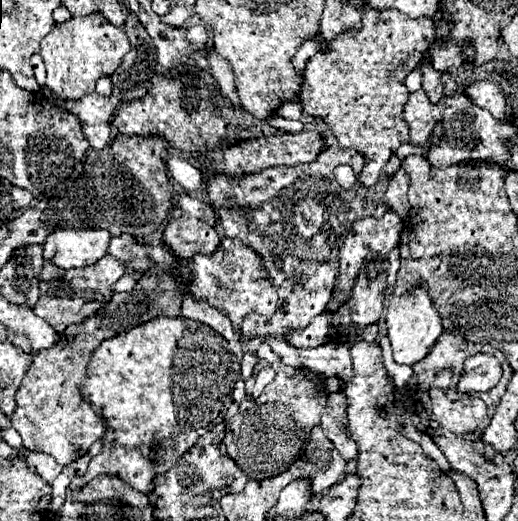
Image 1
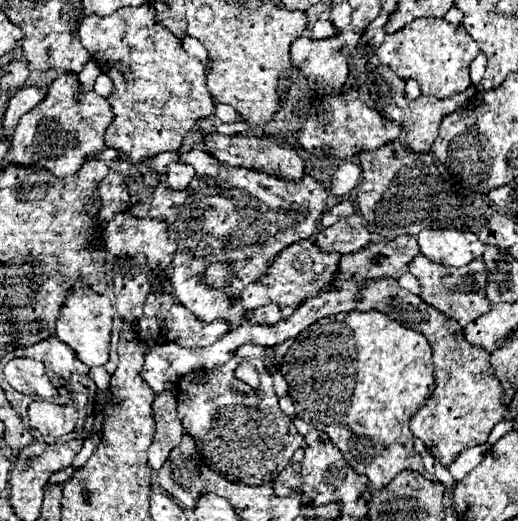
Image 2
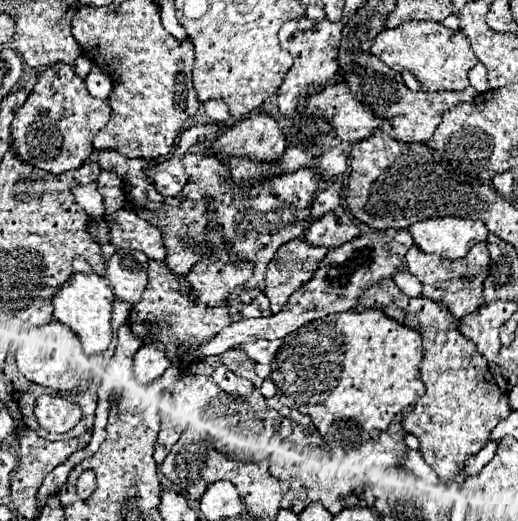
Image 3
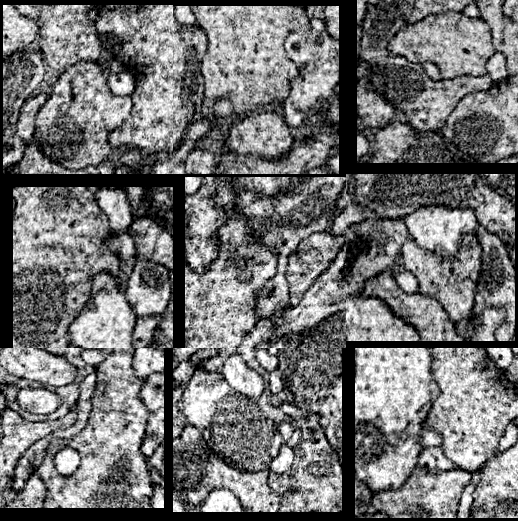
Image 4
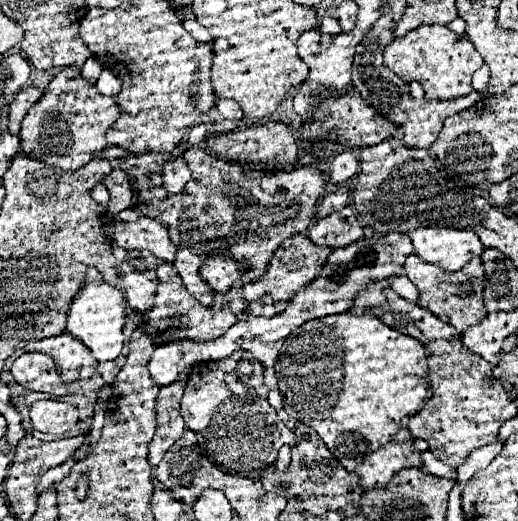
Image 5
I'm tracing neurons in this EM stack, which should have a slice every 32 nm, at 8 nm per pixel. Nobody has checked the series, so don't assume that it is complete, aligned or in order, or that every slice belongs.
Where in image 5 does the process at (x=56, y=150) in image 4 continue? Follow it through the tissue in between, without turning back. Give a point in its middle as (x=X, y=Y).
(x=68, y=129)

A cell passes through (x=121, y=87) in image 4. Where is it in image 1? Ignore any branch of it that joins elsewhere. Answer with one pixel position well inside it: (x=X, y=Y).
(x=413, y=80)

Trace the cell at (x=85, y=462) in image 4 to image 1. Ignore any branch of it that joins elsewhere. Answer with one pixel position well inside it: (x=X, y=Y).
(x=408, y=510)

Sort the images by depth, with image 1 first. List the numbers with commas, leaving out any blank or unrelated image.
1, 2, 5, 3, 4

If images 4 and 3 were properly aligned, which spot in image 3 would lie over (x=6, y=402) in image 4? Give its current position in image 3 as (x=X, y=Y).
(x=25, y=416)

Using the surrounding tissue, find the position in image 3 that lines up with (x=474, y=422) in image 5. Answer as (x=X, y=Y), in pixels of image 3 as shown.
(x=466, y=426)

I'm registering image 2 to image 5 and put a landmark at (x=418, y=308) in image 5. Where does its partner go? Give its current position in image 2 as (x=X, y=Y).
(x=424, y=303)

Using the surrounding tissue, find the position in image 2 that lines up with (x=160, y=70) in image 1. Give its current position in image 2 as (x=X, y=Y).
(x=348, y=82)

